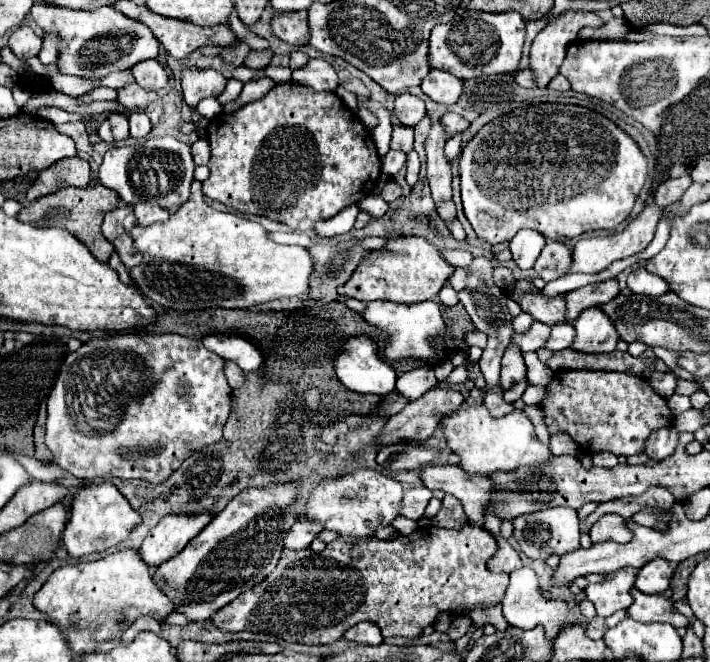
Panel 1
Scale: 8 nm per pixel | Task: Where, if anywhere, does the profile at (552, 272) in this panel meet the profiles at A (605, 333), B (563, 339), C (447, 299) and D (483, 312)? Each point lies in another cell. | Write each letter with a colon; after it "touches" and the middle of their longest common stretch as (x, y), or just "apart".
A: apart
B: apart
C: apart
D: apart

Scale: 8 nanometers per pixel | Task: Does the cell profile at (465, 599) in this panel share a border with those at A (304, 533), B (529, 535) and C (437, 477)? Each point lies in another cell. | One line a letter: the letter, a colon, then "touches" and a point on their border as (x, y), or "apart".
A: touches (296, 549)
B: apart
C: touches (476, 524)

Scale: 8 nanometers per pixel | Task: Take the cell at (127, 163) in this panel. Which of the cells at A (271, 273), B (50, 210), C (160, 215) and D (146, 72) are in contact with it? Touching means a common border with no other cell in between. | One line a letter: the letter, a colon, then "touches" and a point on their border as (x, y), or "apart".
A: touches (188, 197)
B: touches (113, 191)
C: touches (151, 204)
D: apart

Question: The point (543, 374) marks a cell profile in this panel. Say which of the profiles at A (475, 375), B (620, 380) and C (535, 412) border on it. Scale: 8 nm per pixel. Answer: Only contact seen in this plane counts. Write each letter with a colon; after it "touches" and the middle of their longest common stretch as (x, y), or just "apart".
A: apart
B: touches (550, 379)
C: apart

